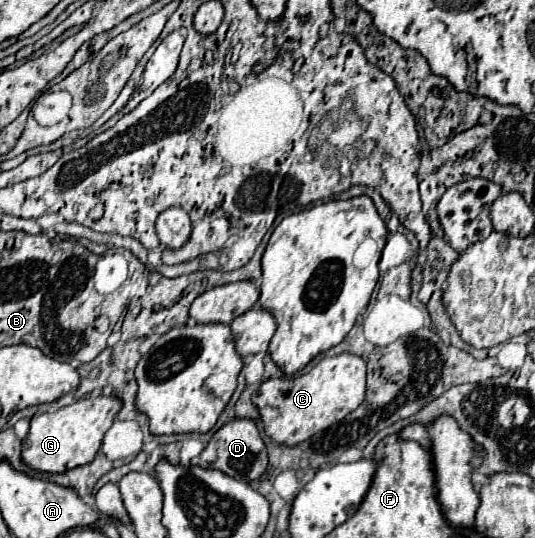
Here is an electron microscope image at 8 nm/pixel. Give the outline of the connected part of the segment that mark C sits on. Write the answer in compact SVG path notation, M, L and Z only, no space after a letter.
M341 353L335 357L323 357L309 373L291 379L267 379L253 393L251 401L259 409L265 435L279 445L295 447L355 411L363 403L363 397L365 361L357 355Z

